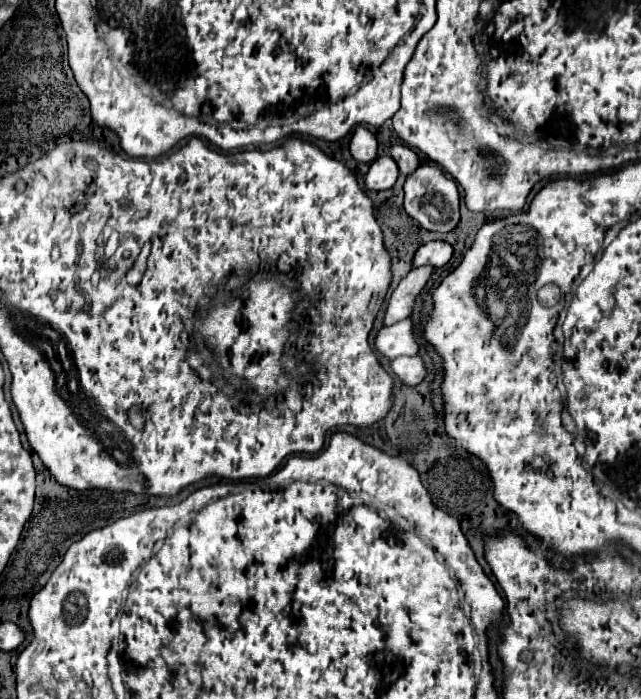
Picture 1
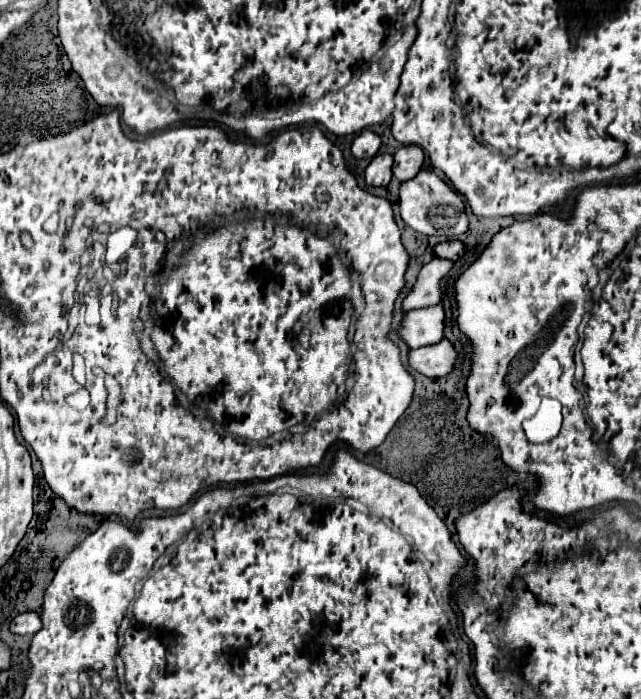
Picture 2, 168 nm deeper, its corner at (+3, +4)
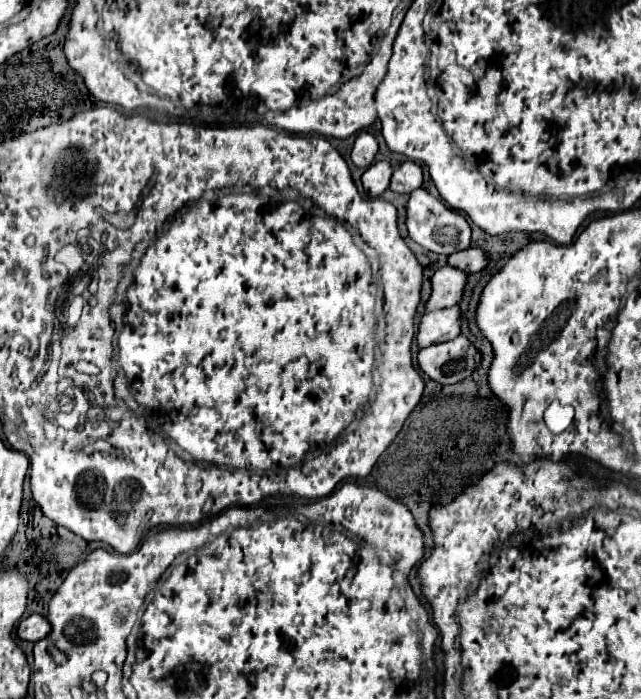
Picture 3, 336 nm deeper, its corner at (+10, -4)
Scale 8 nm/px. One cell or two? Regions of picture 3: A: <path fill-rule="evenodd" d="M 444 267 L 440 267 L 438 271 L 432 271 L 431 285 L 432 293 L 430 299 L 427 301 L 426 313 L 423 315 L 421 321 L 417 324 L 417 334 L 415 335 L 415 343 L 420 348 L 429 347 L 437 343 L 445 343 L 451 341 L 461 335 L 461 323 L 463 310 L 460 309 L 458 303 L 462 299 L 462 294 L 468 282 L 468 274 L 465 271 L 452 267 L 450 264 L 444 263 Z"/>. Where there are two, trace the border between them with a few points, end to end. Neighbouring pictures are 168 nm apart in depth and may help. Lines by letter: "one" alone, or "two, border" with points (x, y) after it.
A: two, border (457, 304), (441, 308), (426, 312)

